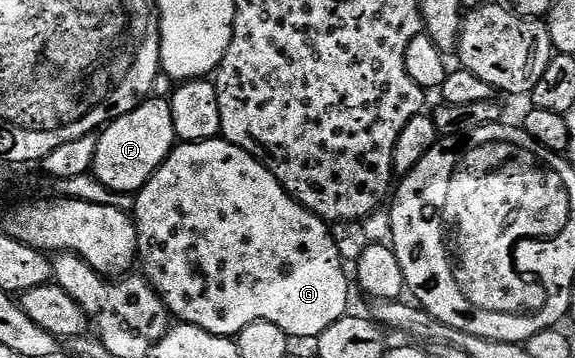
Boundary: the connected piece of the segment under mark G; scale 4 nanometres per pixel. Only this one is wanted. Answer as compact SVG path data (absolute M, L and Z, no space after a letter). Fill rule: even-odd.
M222 137L218 139L210 139L209 141L201 141L200 143L179 143L172 147L171 152L165 157L165 161L159 168L153 173L153 177L149 177L149 181L137 192L133 199L133 218L135 220L135 228L137 229L137 245L139 246L139 253L137 256L138 266L141 268L141 274L143 278L147 279L151 283L158 295L163 299L163 304L167 306L168 312L179 323L188 323L194 327L200 327L205 329L209 333L214 335L221 335L224 337L237 337L241 333L241 329L245 329L245 325L253 325L257 321L269 321L273 325L277 325L283 332L288 335L292 340L295 339L308 339L308 341L314 341L318 339L325 329L329 329L329 325L333 325L333 321L340 319L342 315L348 314L349 307L347 307L347 275L349 279L349 271L343 268L343 259L339 256L339 247L335 244L335 239L331 236L332 228L329 226L327 220L319 218L313 212L303 207L296 199L291 196L289 192L285 190L282 185L277 181L277 177L273 177L273 173L265 165L261 165L261 161L257 161L249 153L245 153L245 149L241 149L237 145L233 145L227 139Z

